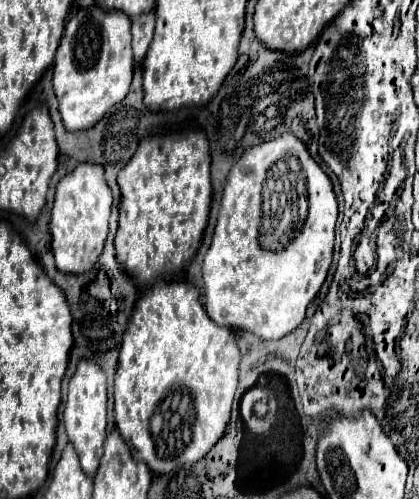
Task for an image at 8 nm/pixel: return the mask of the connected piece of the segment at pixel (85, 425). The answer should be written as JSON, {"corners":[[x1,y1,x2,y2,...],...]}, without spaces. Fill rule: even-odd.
{"corners":[[84,360,78,364,70,386,68,386,68,402,64,410,64,424,66,424,66,434,70,438,70,444,76,448,80,456,82,470,88,476,94,476,100,464,100,456,104,450,104,440,106,440,106,376,92,364,92,360]]}

